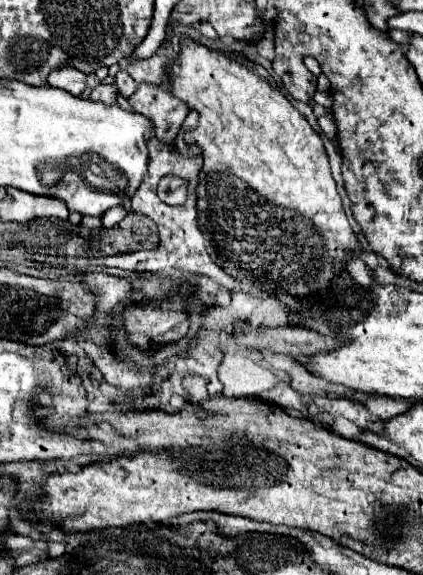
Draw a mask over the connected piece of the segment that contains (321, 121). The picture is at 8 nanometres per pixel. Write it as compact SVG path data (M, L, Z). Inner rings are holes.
M326 114L318 118L318 124L321 127L323 133L329 139L334 139L336 137L337 127L331 114Z

